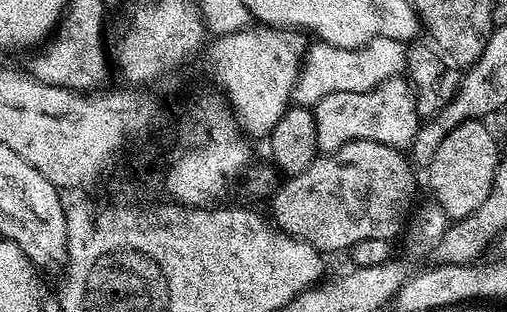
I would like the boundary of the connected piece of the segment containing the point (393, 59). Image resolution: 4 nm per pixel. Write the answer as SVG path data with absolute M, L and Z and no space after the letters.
M374 36L362 48L334 48L314 42L307 47L294 87L293 103L298 106L319 104L328 94L337 92L373 92L386 80L401 77L406 72L407 45L401 40Z

